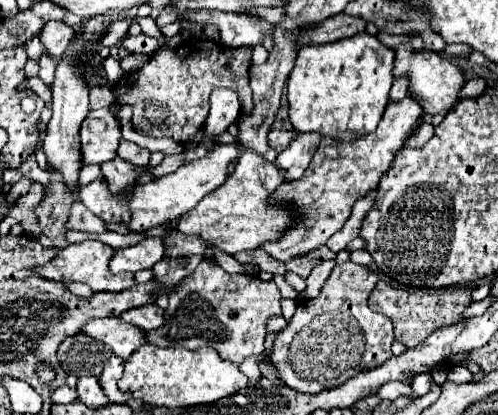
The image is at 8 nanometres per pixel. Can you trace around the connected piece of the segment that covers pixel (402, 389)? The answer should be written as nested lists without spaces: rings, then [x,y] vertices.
[[[400,381],[382,385],[376,395],[378,395],[380,399],[398,399],[398,397],[402,397],[402,395],[406,395],[406,397],[410,397],[410,399],[416,399],[416,397],[418,397],[408,383],[400,383]]]

